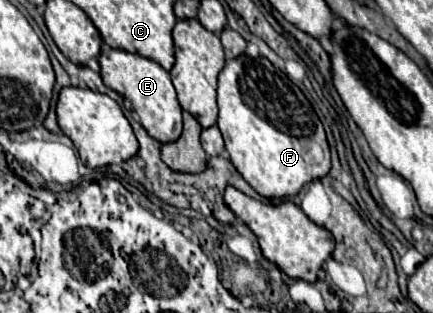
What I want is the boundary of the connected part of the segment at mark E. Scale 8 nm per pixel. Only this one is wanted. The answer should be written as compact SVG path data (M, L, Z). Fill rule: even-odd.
M103 45L99 53L99 65L101 65L101 79L103 83L123 95L131 101L135 113L139 115L141 125L145 131L157 139L159 143L169 143L181 135L181 105L177 103L177 95L171 83L169 73L155 61L141 57L137 53L129 53L123 49L111 49Z

